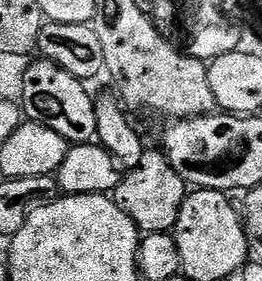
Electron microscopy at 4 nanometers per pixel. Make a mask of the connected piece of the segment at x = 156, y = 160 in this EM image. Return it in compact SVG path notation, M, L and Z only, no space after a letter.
M147 150L144 151L141 162L137 162L137 166L122 173L119 185L113 193L113 199L117 207L131 216L131 221L138 226L140 233L170 233L181 214L181 206L187 195L189 195L189 185L167 161L167 155L162 150L155 152Z

